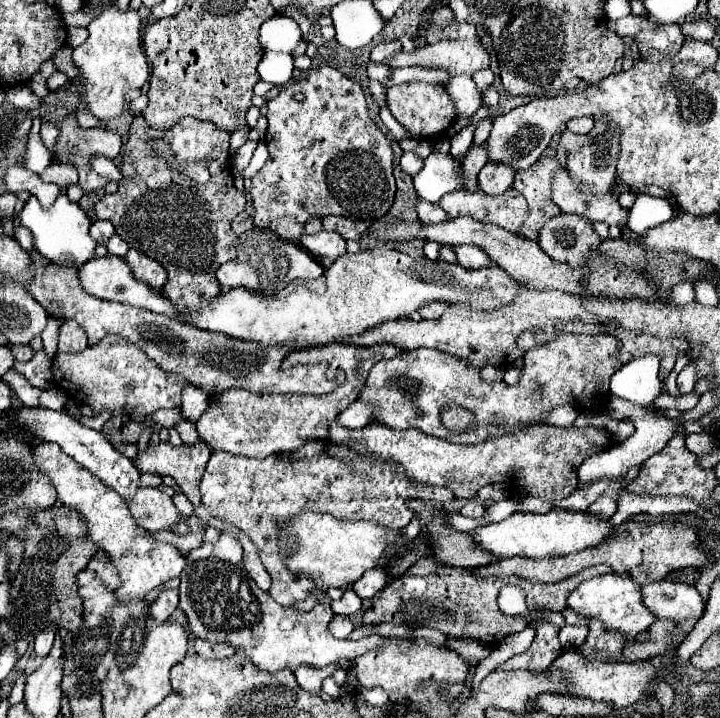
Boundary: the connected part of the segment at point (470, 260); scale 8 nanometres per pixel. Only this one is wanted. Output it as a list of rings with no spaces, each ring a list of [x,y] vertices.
[[[455,246],[455,256],[457,262],[465,268],[483,268],[483,266],[491,266],[491,258],[487,258],[487,254],[483,254],[483,250],[479,250],[477,246]]]

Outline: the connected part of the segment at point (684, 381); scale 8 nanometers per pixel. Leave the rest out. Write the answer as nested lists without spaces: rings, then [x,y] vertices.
[[[691,362],[691,364],[685,366],[685,370],[677,376],[677,386],[681,388],[683,394],[689,394],[689,392],[693,392],[695,382],[697,382],[697,378],[695,378],[695,364]]]

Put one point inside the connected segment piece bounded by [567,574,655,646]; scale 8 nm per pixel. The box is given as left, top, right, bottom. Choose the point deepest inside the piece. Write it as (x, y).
(614, 600)

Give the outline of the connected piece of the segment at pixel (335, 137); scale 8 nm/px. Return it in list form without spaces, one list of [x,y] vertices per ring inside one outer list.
[[[319,66],[309,72],[305,80],[285,84],[273,100],[267,102],[269,128],[265,144],[269,158],[265,166],[253,176],[253,206],[255,226],[269,228],[289,242],[297,242],[303,234],[307,218],[319,214],[335,214],[347,220],[375,222],[383,218],[395,198],[395,176],[393,176],[393,150],[387,136],[369,118],[367,100],[357,80],[347,78],[343,72],[331,66]]]

